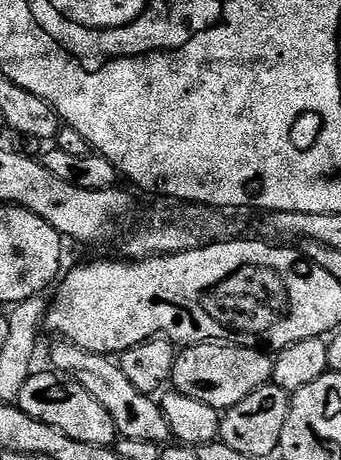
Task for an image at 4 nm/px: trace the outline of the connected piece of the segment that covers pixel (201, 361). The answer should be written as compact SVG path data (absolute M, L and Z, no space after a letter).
M231 343L189 345L177 352L170 385L175 392L190 395L190 399L198 399L198 403L206 403L210 407L223 411L234 407L234 403L242 403L242 399L246 399L250 391L258 391L258 387L269 384L272 381L272 362L273 358L267 352L256 347Z

